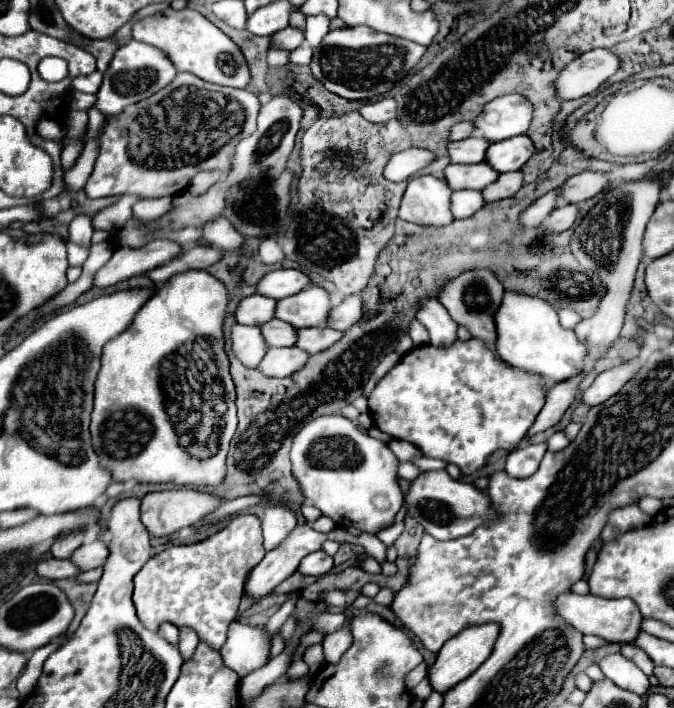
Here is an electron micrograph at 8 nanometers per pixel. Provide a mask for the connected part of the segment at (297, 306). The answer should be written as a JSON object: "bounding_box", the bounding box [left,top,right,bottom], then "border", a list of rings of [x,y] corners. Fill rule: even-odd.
{"bounding_box":[277,285,329,329],"border":[[[309,285],[309,289],[277,301],[277,313],[283,313],[283,319],[287,319],[289,325],[297,325],[297,329],[321,325],[329,309],[329,295],[317,285]]]}

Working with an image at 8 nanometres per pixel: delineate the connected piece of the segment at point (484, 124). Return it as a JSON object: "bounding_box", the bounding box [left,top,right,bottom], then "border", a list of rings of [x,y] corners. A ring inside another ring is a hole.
{"bounding_box":[473,95,531,143],"border":[[[503,95],[485,105],[473,121],[475,133],[491,143],[523,135],[531,121],[531,105],[521,95]]]}

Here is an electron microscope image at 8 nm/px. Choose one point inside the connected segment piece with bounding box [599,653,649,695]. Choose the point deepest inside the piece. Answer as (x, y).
(625, 673)

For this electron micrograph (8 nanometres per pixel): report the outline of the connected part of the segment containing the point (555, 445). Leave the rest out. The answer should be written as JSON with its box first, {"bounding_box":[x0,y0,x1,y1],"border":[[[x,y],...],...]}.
{"bounding_box":[547,431,569,453],"border":[[[557,431],[557,433],[553,433],[553,435],[549,437],[549,441],[547,441],[547,451],[557,453],[557,451],[565,449],[567,445],[569,445],[569,439],[567,439],[561,431]]]}

